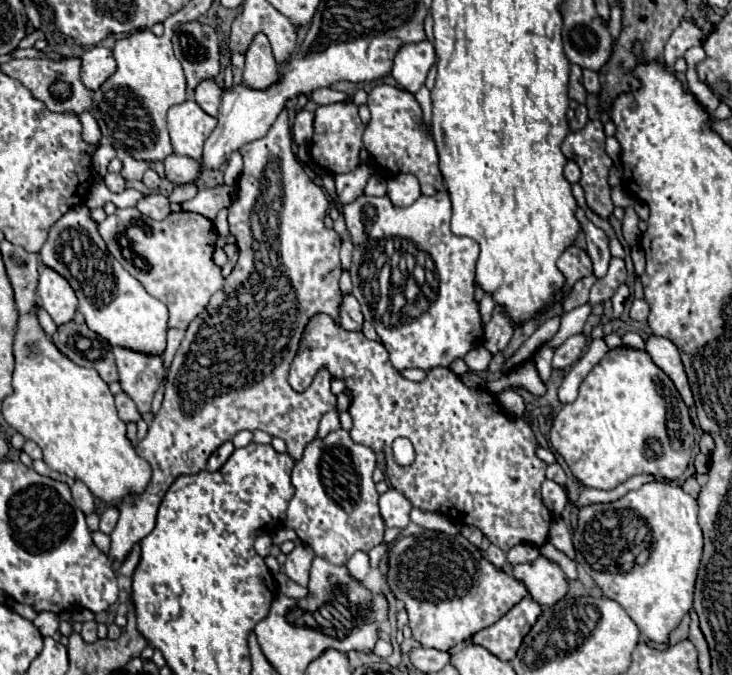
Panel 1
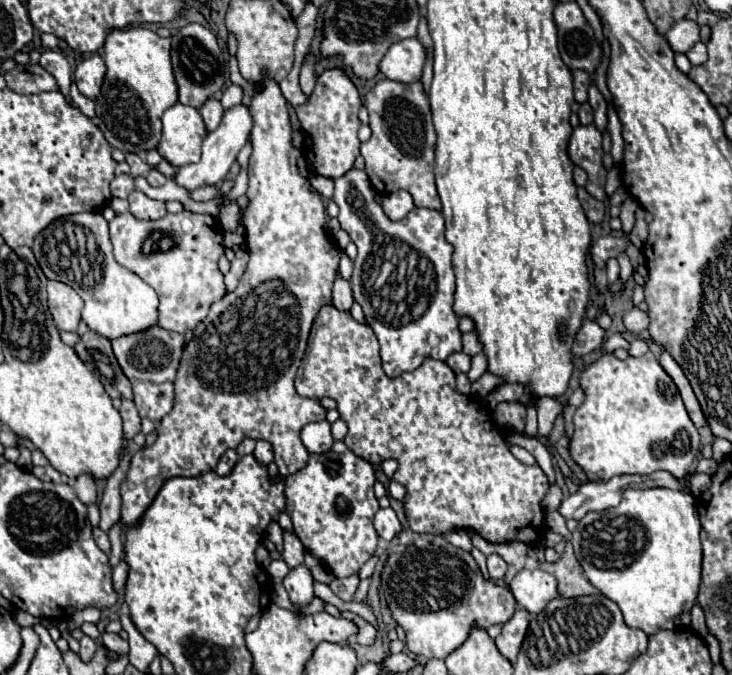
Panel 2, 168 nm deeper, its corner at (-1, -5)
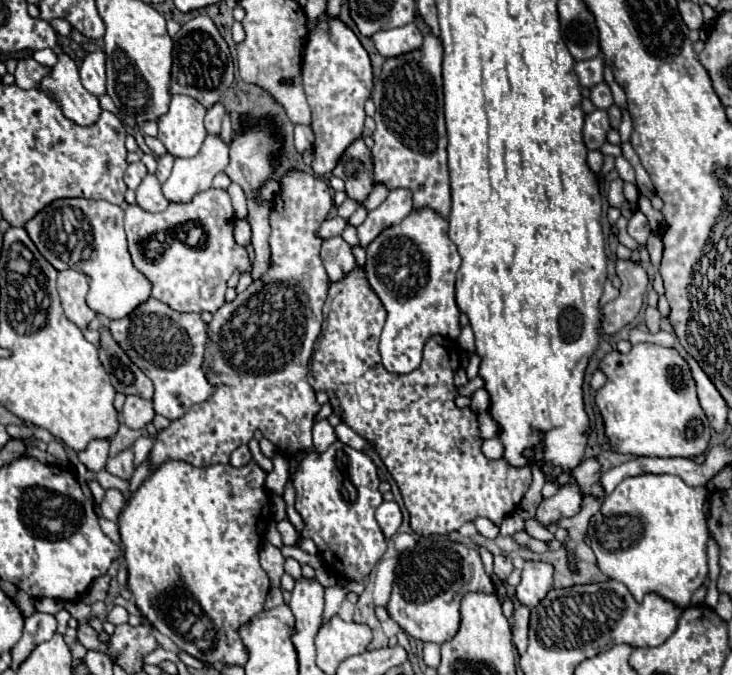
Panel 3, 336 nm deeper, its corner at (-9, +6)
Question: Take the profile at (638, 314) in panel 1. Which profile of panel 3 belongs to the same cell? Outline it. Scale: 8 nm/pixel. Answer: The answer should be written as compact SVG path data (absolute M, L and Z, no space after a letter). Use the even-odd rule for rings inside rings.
M647 308L645 310L645 320L647 320L647 328L651 332L659 332L659 320L661 320L661 314L657 308Z

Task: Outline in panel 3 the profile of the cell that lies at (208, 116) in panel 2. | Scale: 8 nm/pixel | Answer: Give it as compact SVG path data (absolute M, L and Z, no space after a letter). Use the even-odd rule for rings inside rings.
M215 104L213 108L207 110L207 116L205 116L205 130L207 130L207 134L219 134L221 132L223 116L225 116L223 104Z

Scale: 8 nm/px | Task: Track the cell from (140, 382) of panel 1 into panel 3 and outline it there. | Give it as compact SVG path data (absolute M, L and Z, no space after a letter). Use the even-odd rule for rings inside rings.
M147 298L131 316L111 320L109 332L125 354L153 380L155 398L153 408L157 414L177 420L189 412L193 404L199 404L213 396L215 384L207 380L203 370L203 354L207 342L207 322L195 312L175 312L167 304Z

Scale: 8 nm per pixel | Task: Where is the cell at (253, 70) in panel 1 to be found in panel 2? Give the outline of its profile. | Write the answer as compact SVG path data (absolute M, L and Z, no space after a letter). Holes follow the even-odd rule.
M263 75L261 81L259 81L259 89L257 93L253 95L251 99L251 113L253 113L253 131L251 131L251 145L253 145L253 153L249 157L249 189L247 189L247 205L241 209L241 225L245 227L245 245L247 245L247 251L249 251L249 263L247 263L247 269L243 273L243 277L239 279L239 285L235 291L231 293L225 293L225 297L221 297L219 301L215 301L209 309L209 315L195 327L193 331L193 339L185 345L185 351L183 351L183 357L179 361L179 371L177 371L177 377L175 377L175 407L161 419L159 427L157 427L157 441L149 447L143 447L139 451L133 453L133 459L131 459L131 467L129 467L129 473L127 473L127 479L121 483L121 497L123 497L123 507L121 507L121 525L127 529L127 527L135 527L141 517L145 515L147 507L151 507L153 499L157 497L159 489L165 485L167 479L171 477L197 477L197 475L203 475L203 473L209 473L215 469L219 457L227 451L227 449L237 449L237 445L245 439L245 437L251 437L251 439L265 439L273 445L273 453L275 453L275 463L279 467L279 475L287 477L299 469L303 469L307 465L307 459L309 459L309 451L303 447L301 443L301 429L307 425L307 423L313 423L313 421L323 421L327 411L325 407L319 403L319 399L307 399L307 397L299 397L295 387L293 387L293 379L295 379L295 373L297 373L297 367L299 367L299 361L301 357L305 355L305 347L307 347L307 335L309 335L309 329L311 329L311 323L317 315L317 311L325 305L331 305L331 291L333 291L333 283L335 279L339 277L339 259L341 259L341 253L339 253L339 247L337 243L329 237L327 229L325 229L325 207L323 207L323 199L321 195L311 187L311 183L299 173L297 169L297 157L301 155L301 151L293 145L291 137L293 137L293 129L291 129L291 119L289 119L289 111L287 111L287 101L277 85L275 79L271 79L271 75Z

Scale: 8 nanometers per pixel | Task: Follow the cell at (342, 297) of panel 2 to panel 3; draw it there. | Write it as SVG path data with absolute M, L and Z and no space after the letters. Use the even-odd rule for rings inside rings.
M333 236L323 242L321 260L325 260L325 270L331 282L341 280L345 274L349 274L355 268L351 246L341 236Z

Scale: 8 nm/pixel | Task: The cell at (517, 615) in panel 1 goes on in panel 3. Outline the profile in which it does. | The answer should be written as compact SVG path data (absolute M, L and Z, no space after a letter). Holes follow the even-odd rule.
M519 606L513 612L513 644L519 654L527 650L527 628L529 628L529 608Z

